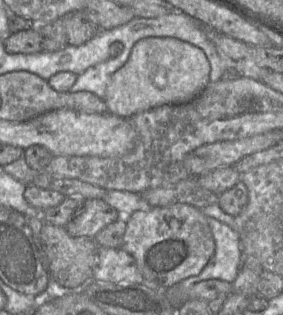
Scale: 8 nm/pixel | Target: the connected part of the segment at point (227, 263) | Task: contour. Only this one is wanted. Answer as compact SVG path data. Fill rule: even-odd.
M207 217L211 229L215 251L203 270L178 283L178 288L189 289L204 280L217 279L233 283L238 274L241 260L241 247L238 233L226 224Z

